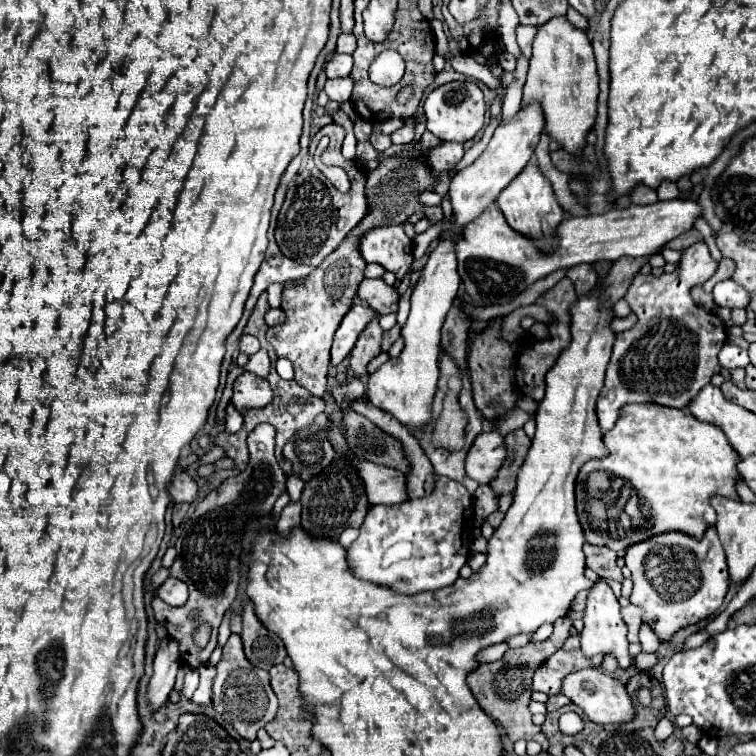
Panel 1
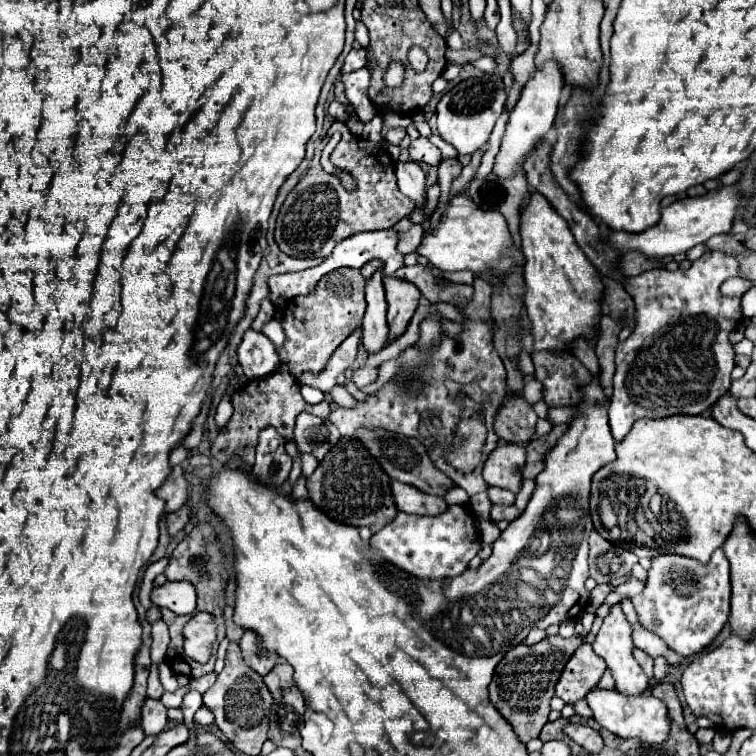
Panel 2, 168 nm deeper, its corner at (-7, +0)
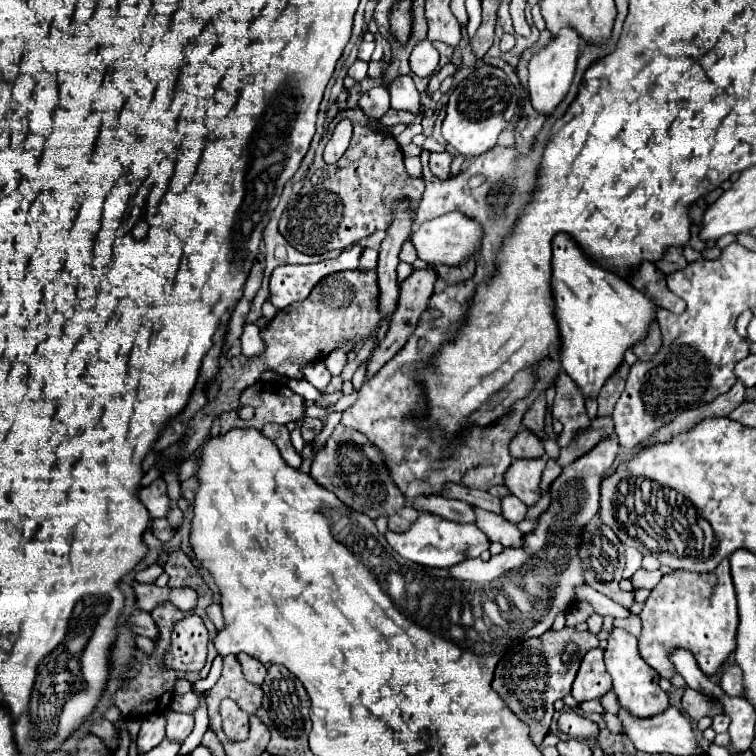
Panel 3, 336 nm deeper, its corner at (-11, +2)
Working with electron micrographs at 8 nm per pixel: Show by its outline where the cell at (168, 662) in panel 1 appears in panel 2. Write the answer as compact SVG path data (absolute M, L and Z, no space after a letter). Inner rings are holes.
M146 698L144 706L142 706L142 720L140 720L140 726L144 728L146 736L150 734L158 734L164 730L166 726L166 706L162 704L162 700L154 700L154 698Z

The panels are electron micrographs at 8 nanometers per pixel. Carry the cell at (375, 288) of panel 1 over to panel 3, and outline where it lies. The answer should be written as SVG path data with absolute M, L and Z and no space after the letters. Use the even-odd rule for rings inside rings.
M426 266L422 270L414 270L402 284L400 284L400 298L398 298L398 306L396 306L396 312L392 314L392 324L390 324L390 330L386 332L384 340L378 342L378 346L372 350L372 356L368 360L368 366L366 366L366 378L372 378L384 362L388 362L408 340L408 336L414 332L418 320L420 320L420 314L428 308L428 300L434 292L434 282L436 282L436 270L432 266Z

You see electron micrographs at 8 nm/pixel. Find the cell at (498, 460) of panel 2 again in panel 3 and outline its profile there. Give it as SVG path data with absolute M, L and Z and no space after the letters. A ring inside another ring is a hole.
M548 458L538 460L514 460L508 468L506 486L518 496L526 506L534 506L540 500L540 480Z

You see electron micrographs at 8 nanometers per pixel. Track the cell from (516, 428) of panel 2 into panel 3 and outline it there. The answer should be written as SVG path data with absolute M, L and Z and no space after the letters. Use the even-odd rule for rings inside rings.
M522 428L522 432L510 444L510 454L512 454L514 460L542 458L544 456L544 444L536 434L532 434L526 428Z

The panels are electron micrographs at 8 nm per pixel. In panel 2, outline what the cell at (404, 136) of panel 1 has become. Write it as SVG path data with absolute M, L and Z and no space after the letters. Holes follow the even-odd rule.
M420 136L420 138L412 140L408 152L410 152L410 158L412 160L420 160L420 162L434 164L434 166L440 164L440 150L428 138L422 138Z

